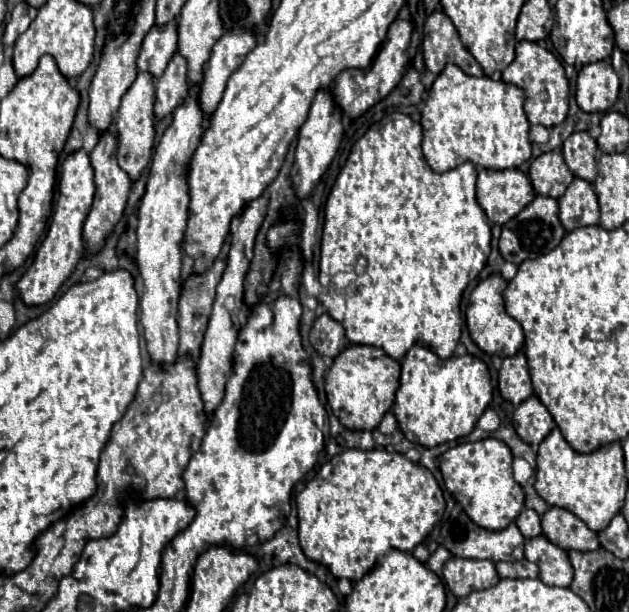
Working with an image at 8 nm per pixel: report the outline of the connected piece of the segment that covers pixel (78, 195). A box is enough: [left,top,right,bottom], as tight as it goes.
[18,149,96,305]

